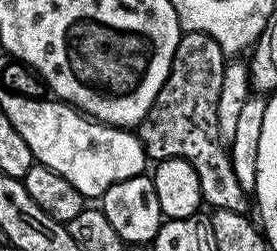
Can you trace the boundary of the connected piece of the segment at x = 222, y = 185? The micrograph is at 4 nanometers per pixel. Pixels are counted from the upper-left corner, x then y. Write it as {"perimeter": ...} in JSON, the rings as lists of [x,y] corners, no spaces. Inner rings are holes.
{"perimeter":[[[183,33],[177,51],[173,51],[169,75],[161,91],[157,91],[153,107],[149,107],[145,119],[139,122],[137,136],[152,162],[174,157],[185,159],[185,163],[197,171],[197,179],[201,179],[201,195],[208,206],[211,204],[212,210],[247,213],[248,190],[237,183],[228,146],[219,136],[217,99],[221,99],[224,64],[225,54],[217,39],[204,33]]]}

